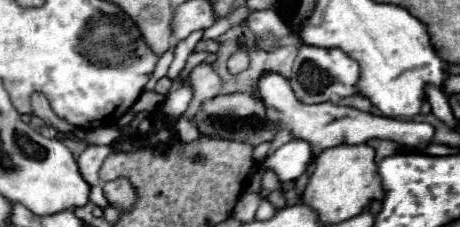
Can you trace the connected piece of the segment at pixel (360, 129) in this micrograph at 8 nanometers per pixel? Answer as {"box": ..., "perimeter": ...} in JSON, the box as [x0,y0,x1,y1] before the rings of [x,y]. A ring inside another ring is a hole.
{"box":[252,70,434,156],"perimeter":[[[272,70],[264,72],[256,80],[252,96],[264,102],[266,118],[270,122],[284,124],[290,130],[292,138],[310,142],[312,150],[314,150],[314,156],[318,152],[322,152],[322,150],[326,150],[330,146],[338,146],[342,142],[346,142],[346,144],[362,144],[362,142],[368,142],[372,138],[386,138],[386,140],[394,140],[394,142],[398,142],[402,146],[408,146],[408,148],[420,148],[420,146],[432,144],[432,138],[434,138],[434,128],[430,124],[426,124],[426,122],[372,116],[368,112],[362,112],[362,110],[356,110],[356,108],[350,108],[350,106],[332,104],[332,102],[306,106],[294,96],[288,80],[282,74],[272,72]]]}

